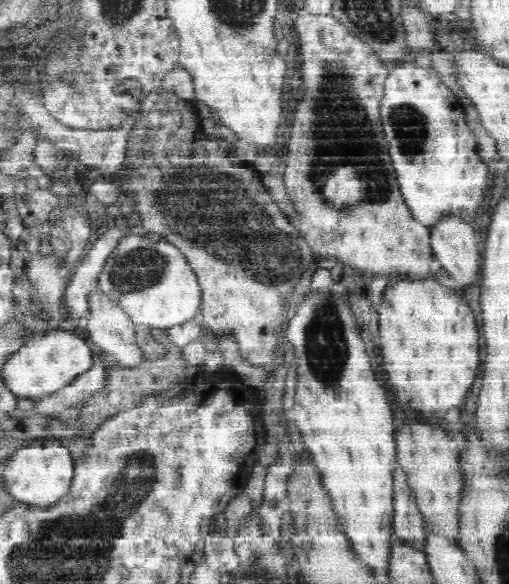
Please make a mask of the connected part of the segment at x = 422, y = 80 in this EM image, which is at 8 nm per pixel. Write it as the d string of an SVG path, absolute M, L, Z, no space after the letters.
M409 60L408 64L393 64L389 69L379 106L388 156L412 218L429 229L439 227L446 219L460 219L468 224L474 222L478 210L482 210L482 204L486 202L486 196L489 196L490 166L478 156L477 136L468 125L467 112L460 98L446 87L434 69L424 69Z

